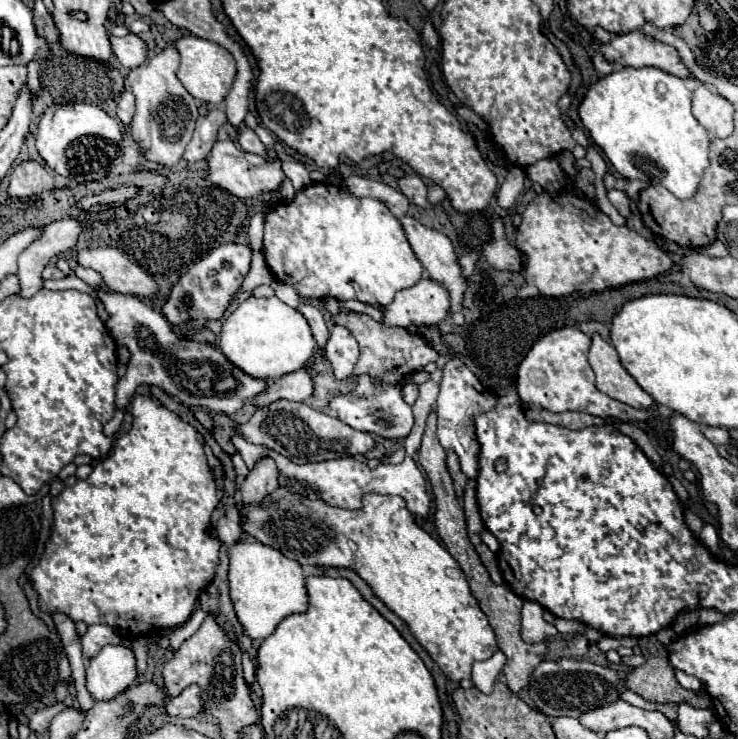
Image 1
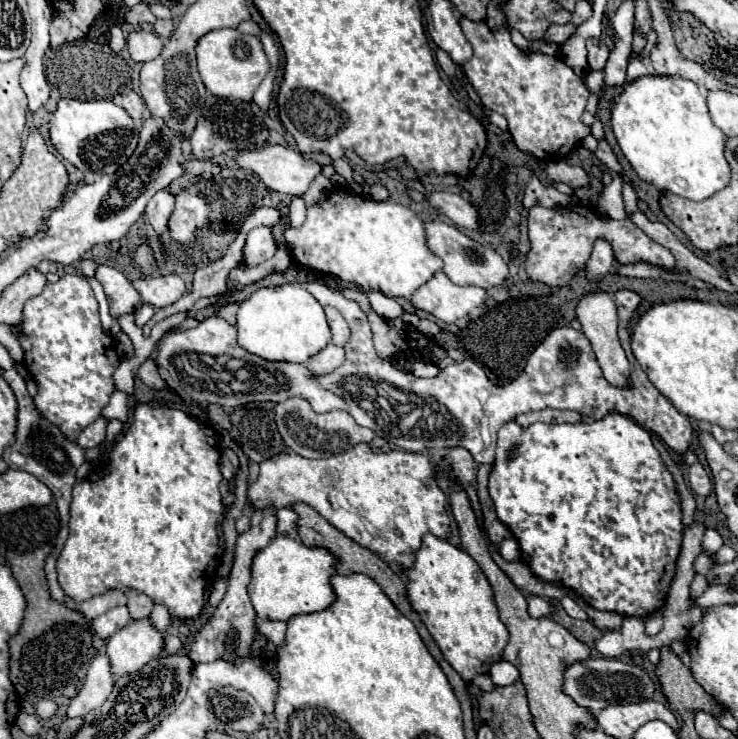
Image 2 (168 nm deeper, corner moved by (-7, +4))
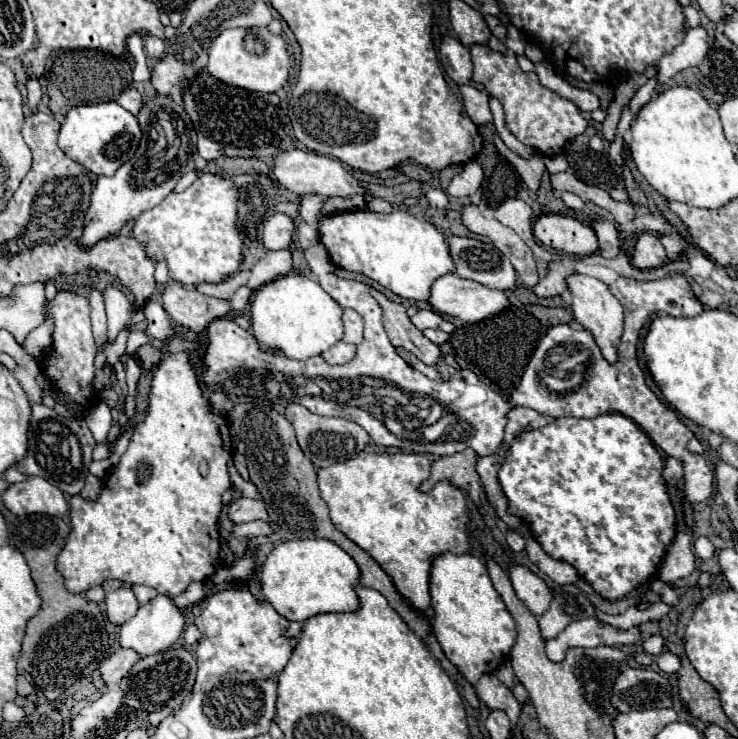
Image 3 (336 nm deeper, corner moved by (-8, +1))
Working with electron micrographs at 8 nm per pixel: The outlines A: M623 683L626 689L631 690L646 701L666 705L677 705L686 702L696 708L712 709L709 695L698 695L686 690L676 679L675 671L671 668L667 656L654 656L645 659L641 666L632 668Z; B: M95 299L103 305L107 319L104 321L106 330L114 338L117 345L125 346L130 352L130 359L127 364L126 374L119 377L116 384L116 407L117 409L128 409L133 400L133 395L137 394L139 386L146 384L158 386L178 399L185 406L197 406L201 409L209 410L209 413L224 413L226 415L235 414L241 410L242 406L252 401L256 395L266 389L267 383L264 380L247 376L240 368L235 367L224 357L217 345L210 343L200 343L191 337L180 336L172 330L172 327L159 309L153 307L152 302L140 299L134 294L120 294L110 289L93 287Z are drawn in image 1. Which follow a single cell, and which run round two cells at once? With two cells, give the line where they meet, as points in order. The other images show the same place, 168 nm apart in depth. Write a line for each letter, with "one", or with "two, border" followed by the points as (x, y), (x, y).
A: one
B: one

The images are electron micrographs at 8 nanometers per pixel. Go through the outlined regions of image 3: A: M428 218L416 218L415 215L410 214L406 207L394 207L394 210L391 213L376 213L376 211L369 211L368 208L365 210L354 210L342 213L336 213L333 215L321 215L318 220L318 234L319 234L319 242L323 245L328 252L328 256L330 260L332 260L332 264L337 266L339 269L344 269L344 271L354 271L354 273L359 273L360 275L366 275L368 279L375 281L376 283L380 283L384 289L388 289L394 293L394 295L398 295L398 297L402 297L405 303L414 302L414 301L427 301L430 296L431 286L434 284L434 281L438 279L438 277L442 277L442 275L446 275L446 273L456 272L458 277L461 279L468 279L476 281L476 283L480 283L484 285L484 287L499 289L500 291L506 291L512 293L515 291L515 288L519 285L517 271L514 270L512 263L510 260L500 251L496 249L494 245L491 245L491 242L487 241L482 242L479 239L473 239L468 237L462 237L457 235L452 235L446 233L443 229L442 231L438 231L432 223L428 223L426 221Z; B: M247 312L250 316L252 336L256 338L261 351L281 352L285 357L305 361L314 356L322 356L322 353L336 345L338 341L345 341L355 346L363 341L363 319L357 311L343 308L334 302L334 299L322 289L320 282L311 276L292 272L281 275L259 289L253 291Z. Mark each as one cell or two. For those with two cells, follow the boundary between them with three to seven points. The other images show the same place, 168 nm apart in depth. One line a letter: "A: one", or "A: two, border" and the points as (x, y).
A: two, border (446, 233), (448, 252), (455, 271)
B: two, border (343, 308), (341, 312), (341, 339)

